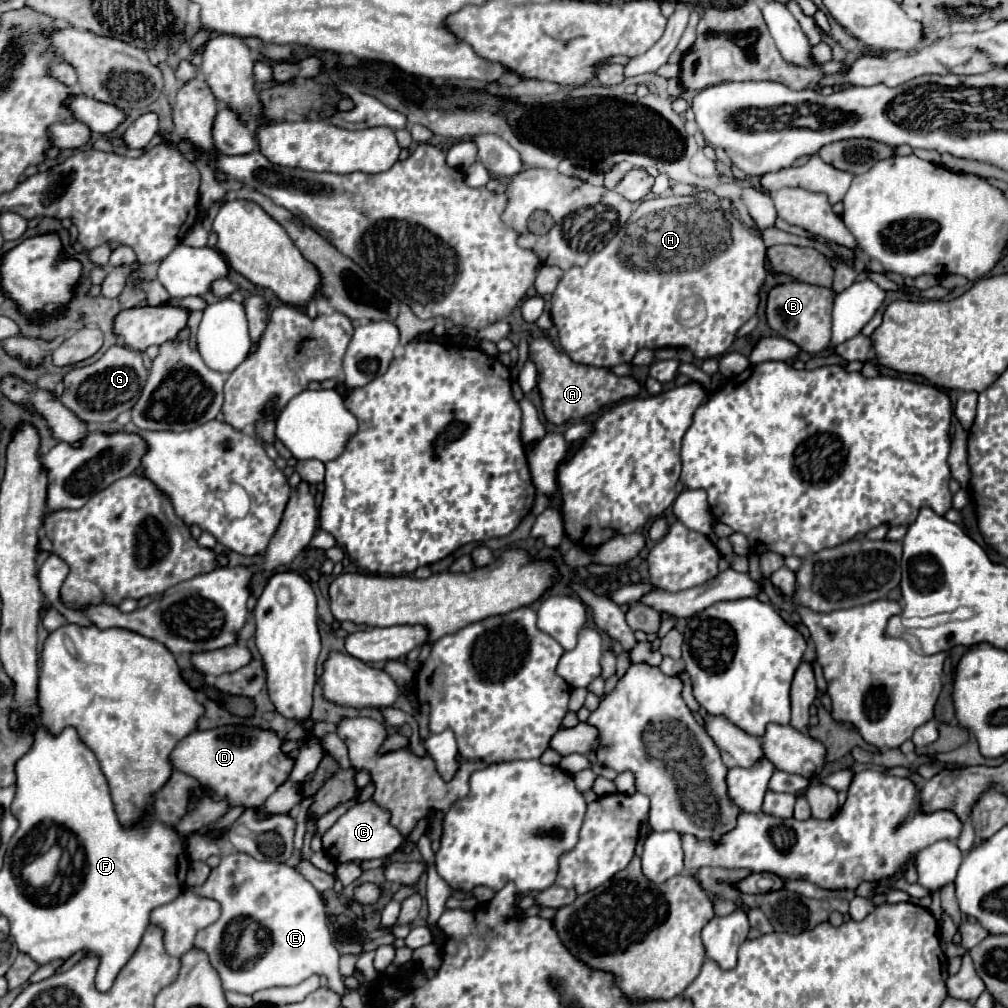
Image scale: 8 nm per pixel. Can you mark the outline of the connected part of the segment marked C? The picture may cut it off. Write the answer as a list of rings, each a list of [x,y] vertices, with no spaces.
[[[373,799],[351,807],[345,815],[341,815],[335,825],[323,835],[323,851],[337,863],[343,861],[365,861],[365,859],[381,859],[395,853],[405,837],[389,823],[391,815],[383,807],[379,807]]]

